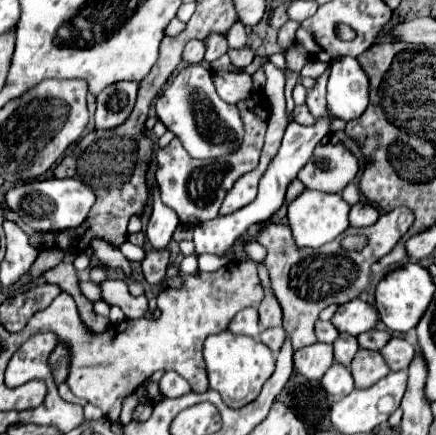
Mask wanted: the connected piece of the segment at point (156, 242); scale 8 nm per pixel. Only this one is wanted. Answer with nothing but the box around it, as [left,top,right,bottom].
[147,200,179,248]

